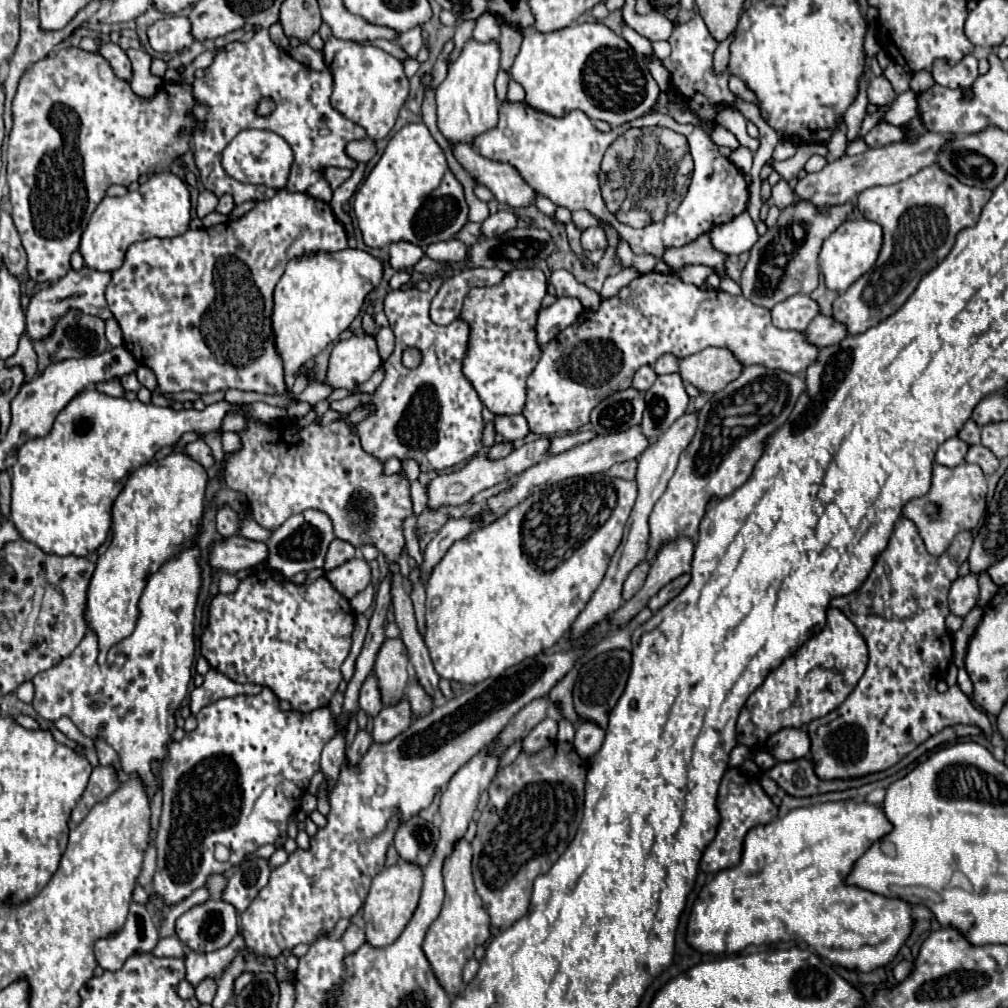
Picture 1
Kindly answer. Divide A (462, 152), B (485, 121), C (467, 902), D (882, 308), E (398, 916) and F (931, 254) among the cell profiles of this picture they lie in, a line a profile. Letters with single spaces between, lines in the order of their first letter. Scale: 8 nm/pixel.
A
B
C
D F
E

